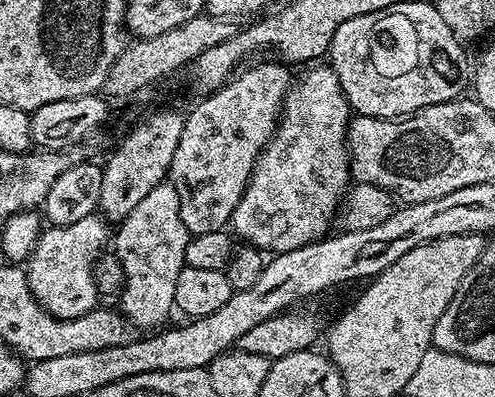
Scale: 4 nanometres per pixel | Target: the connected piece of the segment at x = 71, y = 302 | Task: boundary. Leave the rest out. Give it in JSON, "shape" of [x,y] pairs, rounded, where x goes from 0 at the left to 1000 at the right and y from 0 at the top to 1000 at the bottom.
{"shape":[[[200,539],[166,547],[166,557],[149,557],[149,567],[131,572],[99,569],[83,579],[81,599],[73,605],[73,625],[55,647],[53,690],[57,715],[69,748],[81,761],[81,776],[97,783],[113,804],[156,804],[174,788],[196,781],[194,728],[198,738],[196,685],[190,680],[186,650],[210,622],[210,610],[220,610],[222,572]]]}

